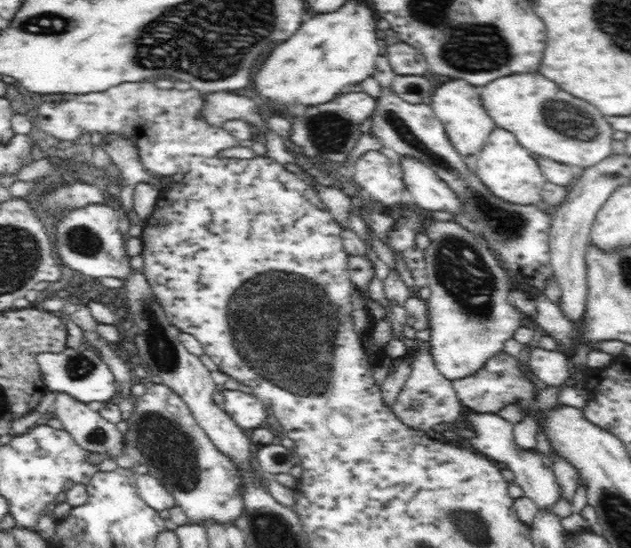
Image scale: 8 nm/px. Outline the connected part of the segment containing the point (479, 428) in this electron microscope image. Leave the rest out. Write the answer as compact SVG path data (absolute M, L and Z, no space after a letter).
M469 410L467 414L473 437L456 437L447 439L451 444L469 444L473 449L479 450L484 456L497 463L505 463L507 469L513 471L514 481L523 489L524 496L528 496L532 502L538 504L538 509L553 508L553 504L560 499L559 485L557 485L554 471L544 464L543 456L537 450L529 451L521 448L515 441L515 424L505 420L496 413L475 413Z

